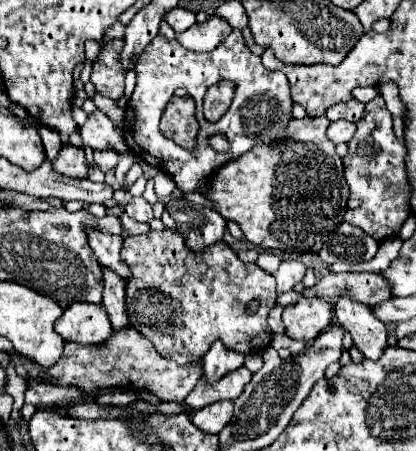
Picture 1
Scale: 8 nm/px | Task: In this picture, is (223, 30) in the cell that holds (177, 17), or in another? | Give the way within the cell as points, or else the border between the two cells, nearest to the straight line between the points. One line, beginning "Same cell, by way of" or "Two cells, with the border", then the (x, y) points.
Two cells, with the border (177, 33), (186, 31), (188, 30), (188, 28), (190, 28), (190, 26), (193, 26), (195, 23), (197, 23)

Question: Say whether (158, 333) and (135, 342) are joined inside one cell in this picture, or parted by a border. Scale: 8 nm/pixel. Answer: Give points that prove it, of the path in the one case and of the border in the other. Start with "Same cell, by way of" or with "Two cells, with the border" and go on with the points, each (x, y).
Two cells, with the border (131, 328), (138, 330), (142, 336), (148, 337), (162, 358), (176, 361), (181, 365), (197, 363), (198, 360), (201, 360)

